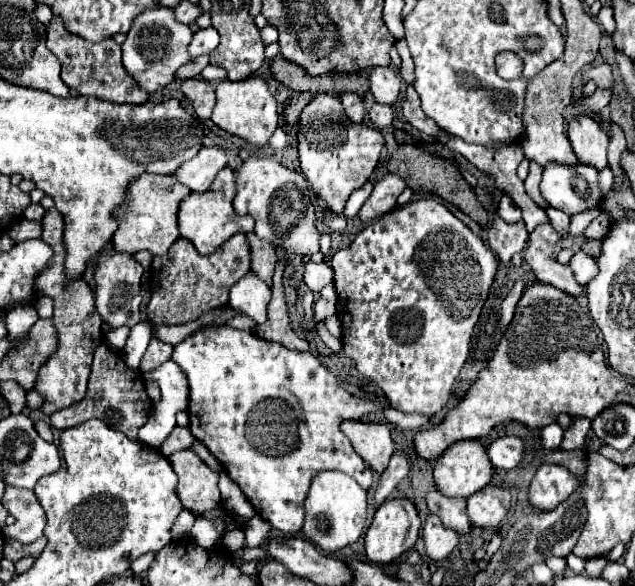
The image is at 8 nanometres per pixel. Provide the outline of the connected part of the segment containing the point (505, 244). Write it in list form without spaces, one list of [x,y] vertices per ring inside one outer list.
[[[494,212],[492,226],[488,228],[488,234],[486,234],[486,244],[498,256],[500,266],[508,266],[510,258],[516,252],[522,252],[522,248],[526,244],[526,238],[528,238],[528,230],[522,224],[522,220],[516,222],[516,224],[506,224]]]

